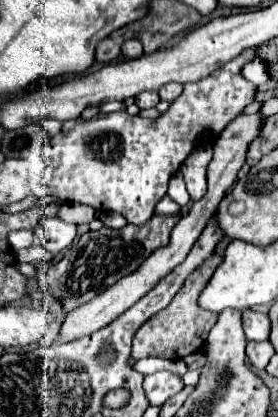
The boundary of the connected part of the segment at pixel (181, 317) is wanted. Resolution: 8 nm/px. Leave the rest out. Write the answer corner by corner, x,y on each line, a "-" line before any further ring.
213,253
201,267
197,267
197,271
193,271
193,275
189,275
185,279
183,289
167,305
167,309
161,309
161,313
157,313
157,317
151,317
149,321
145,321
145,325
141,325
141,331
137,331
135,337
133,337
131,359
143,359
143,357
183,359
183,357
187,357
191,353
201,351
201,347
207,341
207,335
209,335
211,327
215,325
215,321
213,321
215,313
209,313
209,311
201,309
197,305
197,297
201,295
201,291
205,289
211,275
221,265
221,261
223,261
223,255

